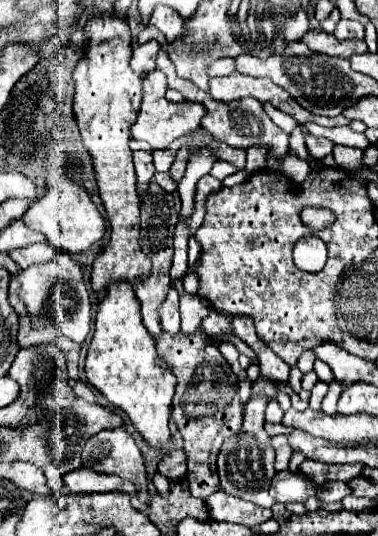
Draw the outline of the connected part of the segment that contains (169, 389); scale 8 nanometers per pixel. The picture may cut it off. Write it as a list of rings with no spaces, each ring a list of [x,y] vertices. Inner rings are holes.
[[[112,284],[102,296],[84,372],[86,380],[102,392],[108,402],[130,418],[148,446],[156,450],[168,446],[172,438],[168,418],[176,380],[172,370],[156,354],[156,340],[146,332],[140,320],[140,304],[136,304],[130,284]]]

